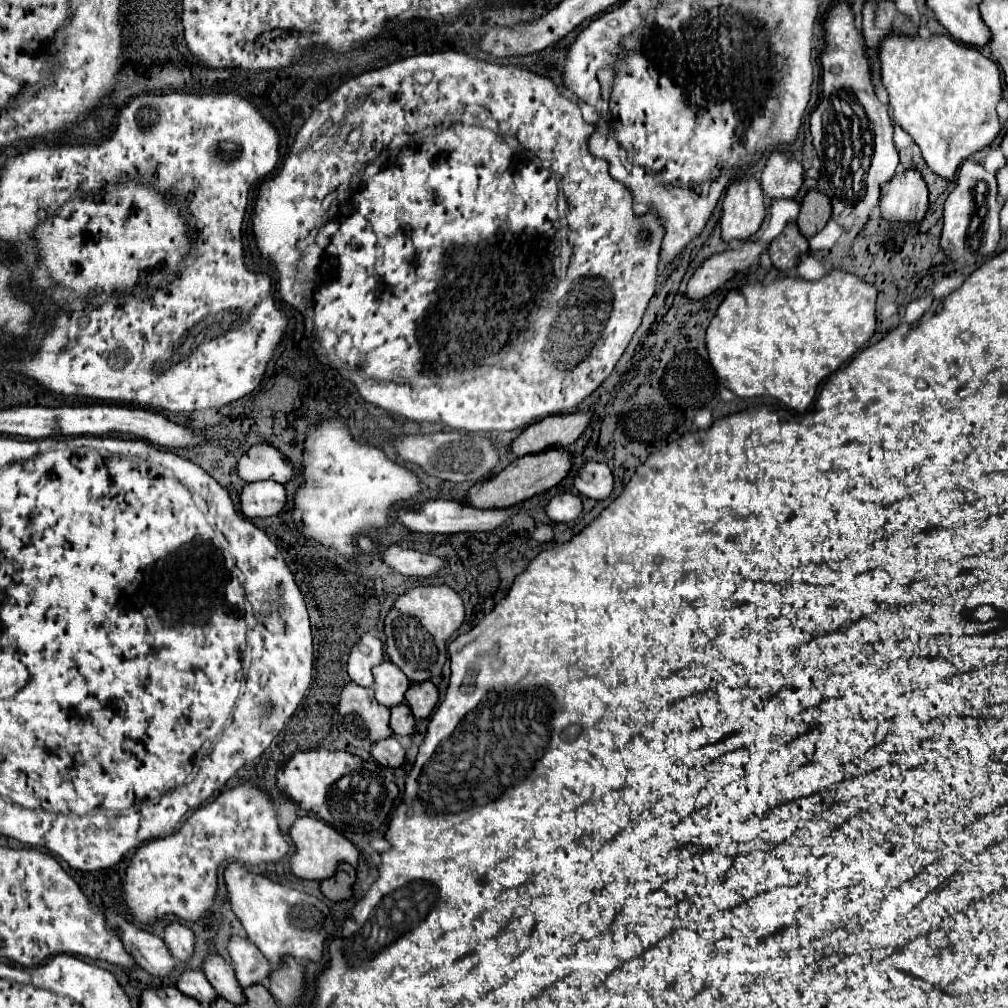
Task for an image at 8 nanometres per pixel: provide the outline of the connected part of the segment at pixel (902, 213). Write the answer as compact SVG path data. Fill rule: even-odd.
M916 169L906 171L902 179L892 177L882 191L880 213L886 221L916 225L924 219L928 209L928 189Z

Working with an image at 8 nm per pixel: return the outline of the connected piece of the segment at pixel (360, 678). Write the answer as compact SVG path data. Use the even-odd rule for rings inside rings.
M366 633L354 645L348 659L348 675L360 687L372 687L372 669L384 661L384 645L378 637Z

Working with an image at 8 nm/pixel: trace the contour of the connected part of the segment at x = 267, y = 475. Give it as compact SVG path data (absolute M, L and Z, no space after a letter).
M260 443L252 445L246 453L240 455L236 461L236 473L246 483L264 479L286 483L292 479L294 469L278 449L268 443Z

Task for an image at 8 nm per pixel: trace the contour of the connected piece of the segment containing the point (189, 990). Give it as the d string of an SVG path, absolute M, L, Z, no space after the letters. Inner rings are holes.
M184 971L184 975L178 979L178 989L184 995L196 999L198 1003L206 1003L206 1005L210 1005L218 997L216 989L208 983L202 971Z

